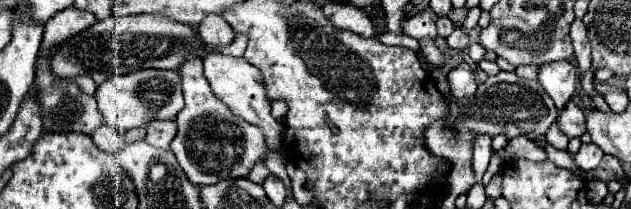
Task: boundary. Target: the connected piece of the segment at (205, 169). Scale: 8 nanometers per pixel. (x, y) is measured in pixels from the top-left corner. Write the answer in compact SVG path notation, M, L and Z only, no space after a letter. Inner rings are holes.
M204 46L190 48L186 52L184 64L180 64L178 68L186 104L182 112L176 116L178 134L172 140L172 152L178 158L178 164L186 172L188 180L196 186L206 186L218 182L220 178L246 176L254 162L262 160L262 156L268 152L264 134L256 126L244 122L242 118L236 118L228 110L228 106L224 106L214 96L208 80L202 74L202 54Z

